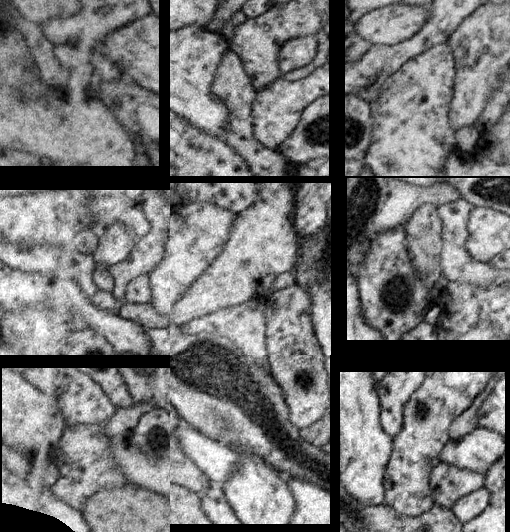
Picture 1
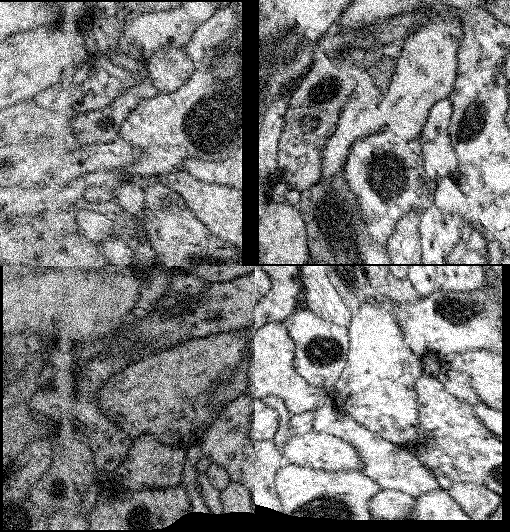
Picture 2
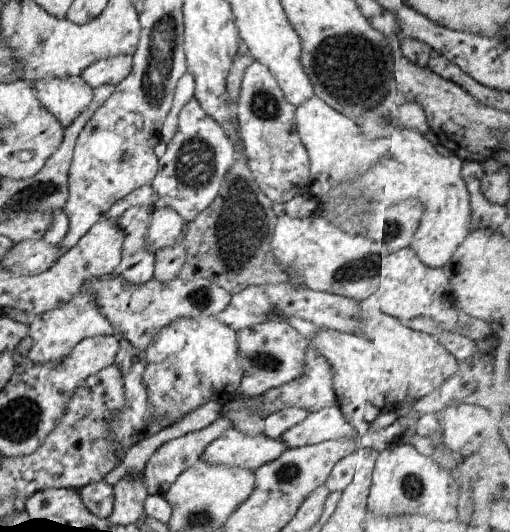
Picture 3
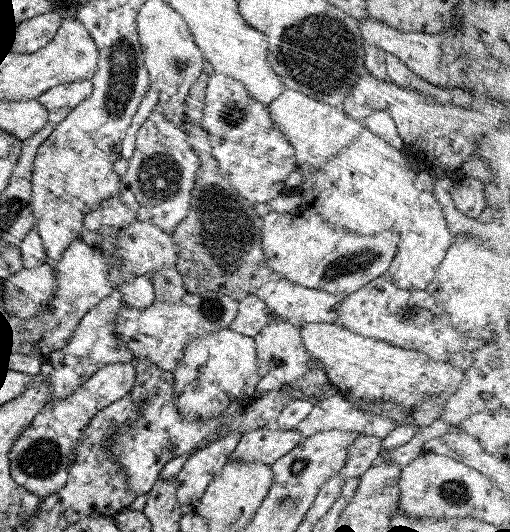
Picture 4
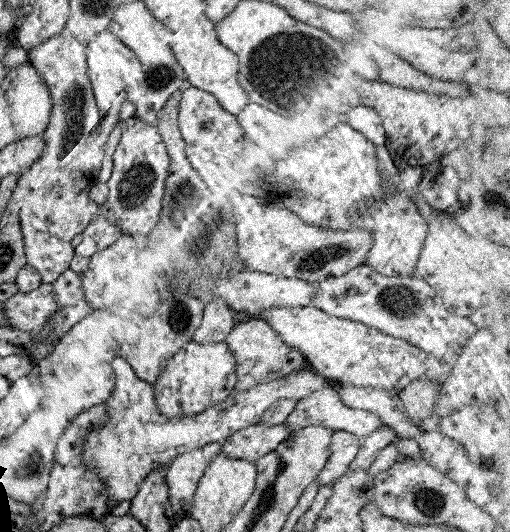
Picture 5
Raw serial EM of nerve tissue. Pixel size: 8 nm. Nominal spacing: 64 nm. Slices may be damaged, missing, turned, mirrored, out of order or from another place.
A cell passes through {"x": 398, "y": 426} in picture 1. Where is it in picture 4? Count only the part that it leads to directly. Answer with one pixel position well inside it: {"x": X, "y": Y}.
{"x": 149, "y": 103}

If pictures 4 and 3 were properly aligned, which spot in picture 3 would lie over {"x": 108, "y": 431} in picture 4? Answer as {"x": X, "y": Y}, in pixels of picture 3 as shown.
{"x": 87, "y": 400}

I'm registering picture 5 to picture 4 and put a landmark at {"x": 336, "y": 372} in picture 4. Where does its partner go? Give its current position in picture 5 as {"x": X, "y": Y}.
{"x": 321, "y": 360}

